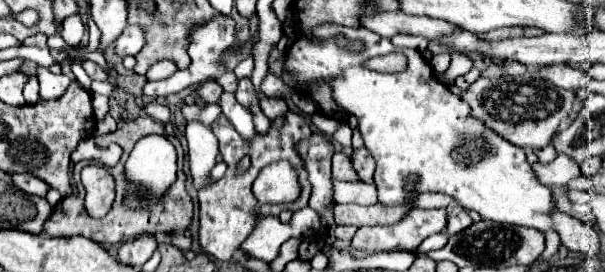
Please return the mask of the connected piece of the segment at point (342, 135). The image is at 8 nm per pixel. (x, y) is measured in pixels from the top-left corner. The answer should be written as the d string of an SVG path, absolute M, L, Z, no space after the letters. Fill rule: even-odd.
M342 126L338 128L338 132L332 136L336 142L340 142L344 148L350 148L352 144L352 128L350 126Z

